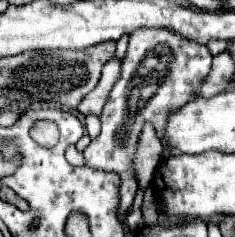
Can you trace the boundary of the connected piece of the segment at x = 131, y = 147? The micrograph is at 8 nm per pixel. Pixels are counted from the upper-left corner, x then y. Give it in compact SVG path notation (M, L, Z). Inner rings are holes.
M141 28L135 30L129 38L127 56L121 62L121 76L113 84L109 98L101 112L101 134L91 140L85 148L87 166L107 172L117 172L121 176L121 204L117 214L121 216L135 198L137 180L133 176L133 160L139 144L139 134L143 132L145 122L151 122L157 138L161 140L161 132L165 132L167 114L173 108L189 102L195 90L201 86L203 78L209 74L211 54L207 46L183 40L179 34L163 28Z

